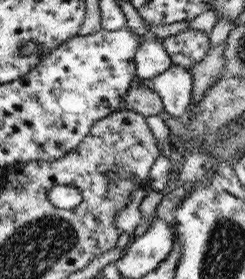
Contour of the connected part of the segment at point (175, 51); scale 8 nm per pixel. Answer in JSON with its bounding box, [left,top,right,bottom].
[162,28,211,68]

